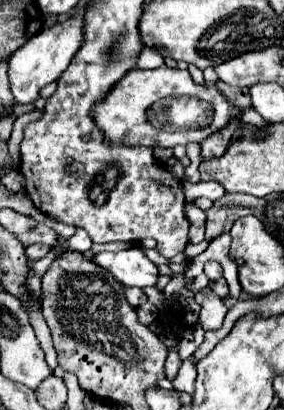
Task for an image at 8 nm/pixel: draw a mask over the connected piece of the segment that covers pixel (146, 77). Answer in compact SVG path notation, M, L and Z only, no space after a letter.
M167 66L155 70L129 70L125 78L117 82L101 100L93 104L93 122L103 132L103 140L107 146L159 146L173 148L177 144L201 142L213 130L221 130L225 122L239 118L239 110L215 88L215 86L199 86L191 80L187 70L171 70Z

